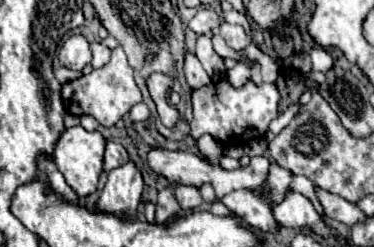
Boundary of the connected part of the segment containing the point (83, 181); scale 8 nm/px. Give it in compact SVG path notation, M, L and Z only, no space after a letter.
M82 126L66 128L66 130L62 132L62 136L58 138L58 144L56 144L56 148L54 148L54 162L56 162L58 170L64 174L66 184L68 184L80 198L96 192L96 184L98 184L98 178L100 178L100 172L102 172L104 146L106 146L106 140L104 140L104 136L102 136L98 130L88 132L88 130L84 130Z

